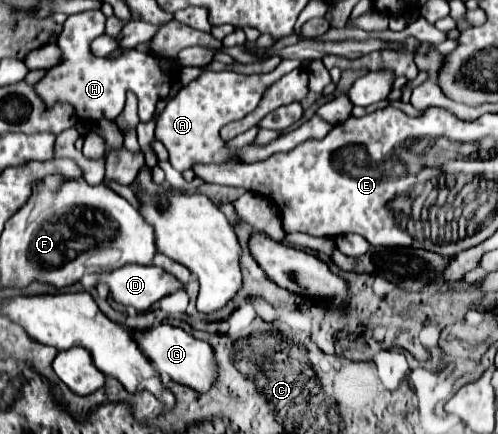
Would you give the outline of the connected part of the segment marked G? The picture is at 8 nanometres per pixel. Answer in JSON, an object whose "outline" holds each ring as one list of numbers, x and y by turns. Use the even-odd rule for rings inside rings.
{"outline":[[160,325,160,327,138,333,134,337,134,341,148,355,148,359,152,359,152,363,156,363,158,371,162,371,164,375,168,375,172,381,176,381,180,385,186,385,198,393,206,393,218,379,218,361,214,357,212,345,202,339,196,339,194,335,182,331,180,327]]}

